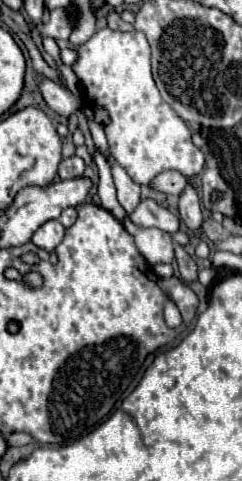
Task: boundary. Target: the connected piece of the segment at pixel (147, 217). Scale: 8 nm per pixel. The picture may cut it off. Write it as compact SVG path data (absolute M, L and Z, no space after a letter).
M143 200L135 208L135 212L131 214L131 220L141 228L155 226L155 228L165 230L169 234L175 234L179 230L179 226L181 226L181 220L173 212L169 212L167 208L157 204L155 200Z

